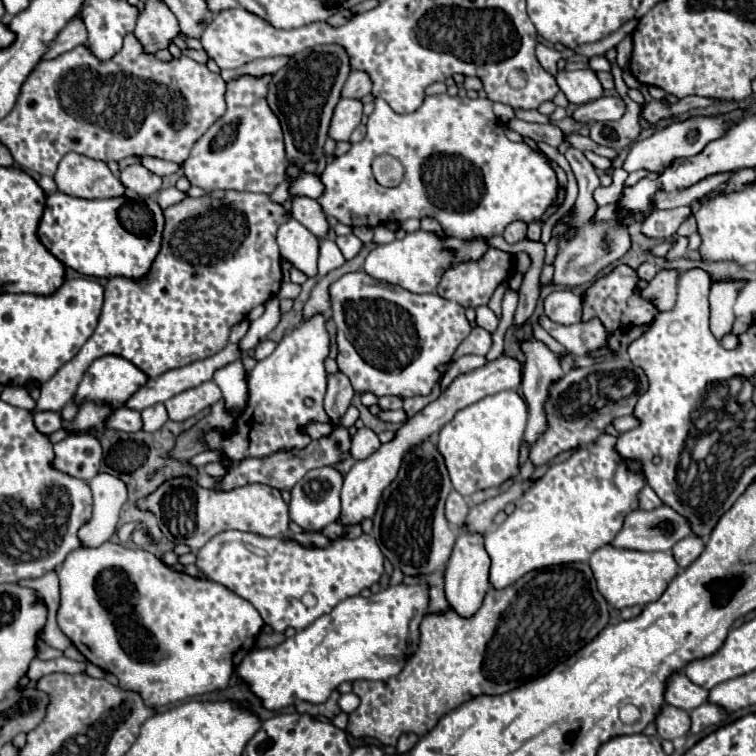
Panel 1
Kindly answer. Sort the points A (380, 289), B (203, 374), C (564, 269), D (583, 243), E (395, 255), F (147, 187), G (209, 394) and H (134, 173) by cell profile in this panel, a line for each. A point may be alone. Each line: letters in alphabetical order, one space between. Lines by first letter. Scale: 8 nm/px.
A
B
C D
E
F H
G

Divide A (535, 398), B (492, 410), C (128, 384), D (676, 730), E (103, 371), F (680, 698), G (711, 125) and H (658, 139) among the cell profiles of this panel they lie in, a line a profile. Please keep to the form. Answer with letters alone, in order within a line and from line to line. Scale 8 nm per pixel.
A
B
C E
D
F
G H

